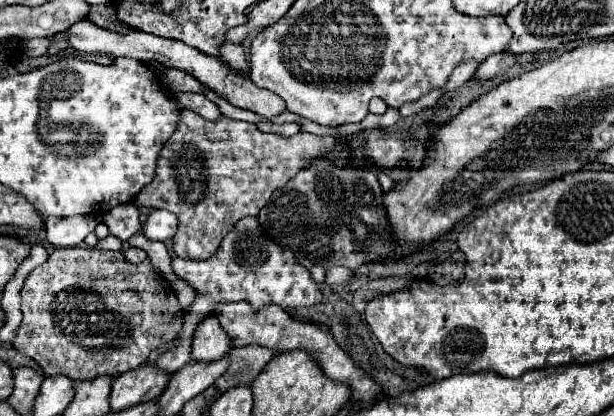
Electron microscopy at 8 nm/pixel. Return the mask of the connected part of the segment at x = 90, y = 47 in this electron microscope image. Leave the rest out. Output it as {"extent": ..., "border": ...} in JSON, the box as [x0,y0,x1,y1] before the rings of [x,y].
{"extent":[67,20,285,118],"border":[[[81,20],[81,22],[73,24],[67,32],[69,32],[69,46],[79,50],[79,52],[85,52],[85,54],[101,52],[101,54],[109,54],[113,58],[129,56],[129,58],[137,58],[141,62],[155,60],[165,68],[175,68],[175,70],[191,74],[201,84],[205,84],[205,88],[209,88],[219,98],[227,100],[229,104],[233,104],[237,108],[251,110],[251,112],[261,114],[265,118],[271,118],[271,116],[285,112],[285,102],[281,102],[269,90],[255,88],[255,84],[249,80],[249,74],[241,76],[241,72],[233,72],[233,68],[229,68],[229,64],[221,64],[221,60],[217,60],[213,56],[205,56],[203,52],[197,52],[195,48],[191,48],[179,40],[169,40],[169,38],[161,38],[161,36],[153,36],[153,34],[145,34],[145,32],[135,32],[135,30],[121,34],[121,32],[113,32],[107,28],[97,28],[91,20]]]}

